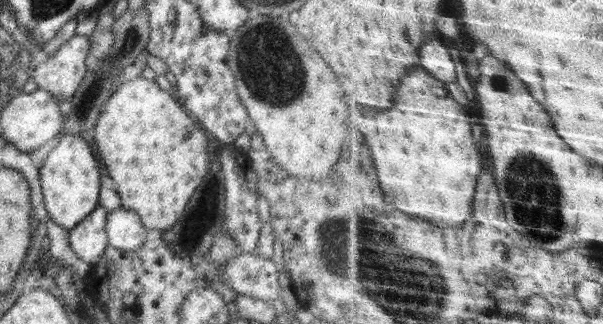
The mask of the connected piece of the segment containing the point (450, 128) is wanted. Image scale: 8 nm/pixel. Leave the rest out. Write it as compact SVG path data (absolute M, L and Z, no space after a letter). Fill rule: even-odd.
M426 70L412 72L398 90L398 104L386 112L374 112L364 108L362 116L362 132L368 138L368 144L374 148L373 153L378 161L378 172L384 184L386 196L391 203L404 213L428 219L442 227L460 227L474 218L474 198L480 182L480 174L484 170L482 152L476 146L472 123L474 118L469 115L464 106L454 100L454 95L449 90L446 81L441 81L437 76ZM416 196L438 196L436 200L416 202Z

